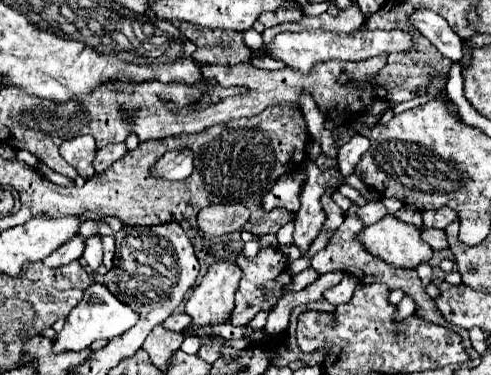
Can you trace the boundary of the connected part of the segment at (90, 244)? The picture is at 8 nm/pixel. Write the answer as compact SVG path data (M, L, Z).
M99 235L91 237L85 241L85 253L83 253L83 259L87 261L87 265L91 267L91 271L99 271L99 267L103 265L101 259L103 259L103 247L101 247L101 239Z

